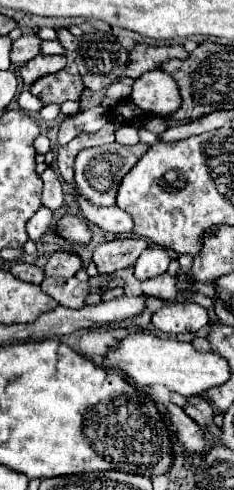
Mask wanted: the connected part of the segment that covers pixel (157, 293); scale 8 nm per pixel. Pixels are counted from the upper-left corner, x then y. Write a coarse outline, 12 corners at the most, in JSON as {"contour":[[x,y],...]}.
{"contour":[[169,273],[141,281],[145,295],[173,301],[177,281]]}

